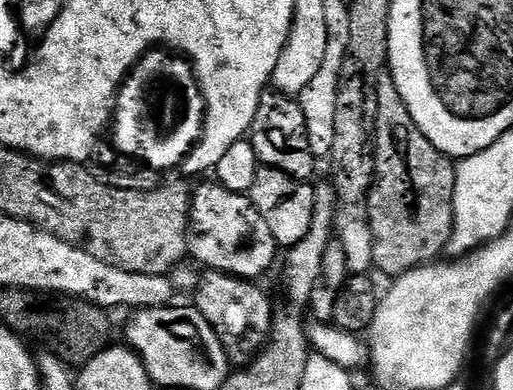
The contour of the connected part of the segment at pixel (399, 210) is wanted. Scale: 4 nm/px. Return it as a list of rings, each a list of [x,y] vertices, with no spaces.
[[[383,70],[377,77],[377,118],[375,118],[375,181],[366,196],[365,218],[373,233],[374,270],[383,275],[398,277],[409,273],[424,263],[434,263],[447,250],[447,242],[453,233],[453,189],[455,188],[455,163],[438,151],[421,133],[413,121],[390,70]]]

